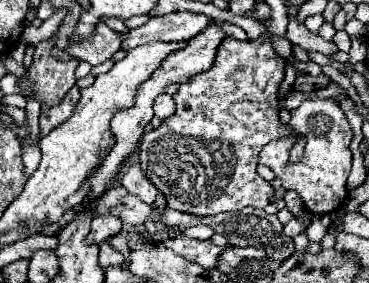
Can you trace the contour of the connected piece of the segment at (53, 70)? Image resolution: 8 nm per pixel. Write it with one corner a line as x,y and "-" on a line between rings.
57,32
51,36
51,40
43,40
35,46
35,60
25,76
27,84
19,82
27,92
37,90
37,100
49,106
59,104
59,100
63,100
63,96
75,86
75,68
79,66
75,58
65,62
51,54
55,40

